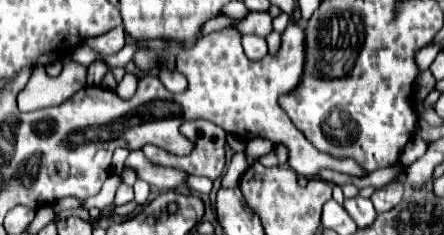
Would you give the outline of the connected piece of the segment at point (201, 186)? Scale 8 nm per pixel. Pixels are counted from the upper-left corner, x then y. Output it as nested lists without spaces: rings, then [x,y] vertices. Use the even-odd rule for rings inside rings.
[[[188,175],[186,183],[192,191],[201,195],[208,195],[213,188],[213,182],[205,177]]]

